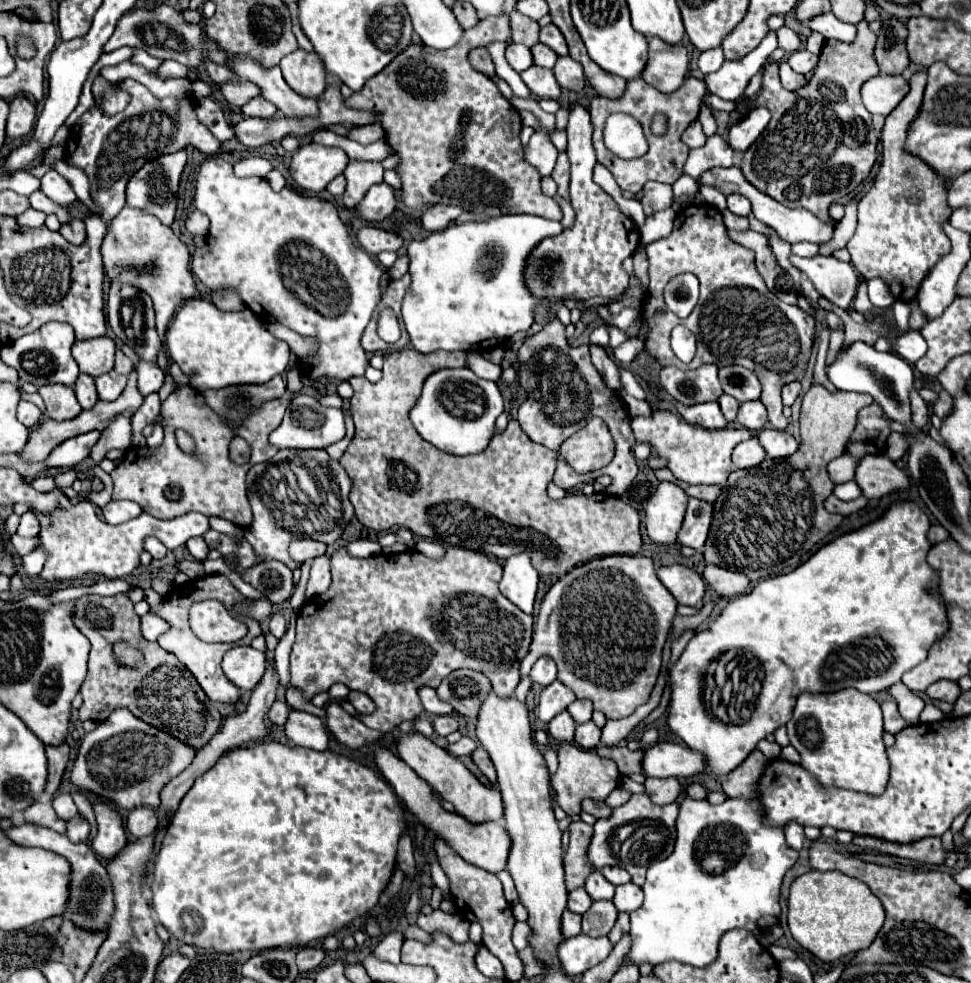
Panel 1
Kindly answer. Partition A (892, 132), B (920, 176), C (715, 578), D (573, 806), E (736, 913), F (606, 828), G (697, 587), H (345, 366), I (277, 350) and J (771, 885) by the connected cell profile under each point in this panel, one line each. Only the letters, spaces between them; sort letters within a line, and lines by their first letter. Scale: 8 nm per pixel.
A B
C
D
E J
F
G
H
I

